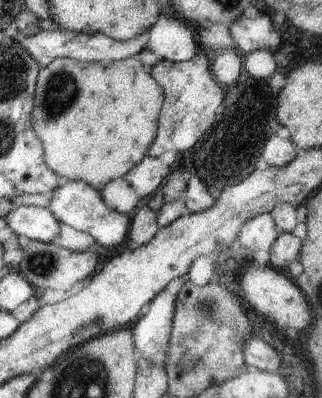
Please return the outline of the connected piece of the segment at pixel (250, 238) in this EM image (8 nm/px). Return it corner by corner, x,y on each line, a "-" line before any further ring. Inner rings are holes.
265,213
243,224
237,243
243,249
249,250
250,258
256,264
267,266
270,261
270,248
279,235
273,217
270,213

